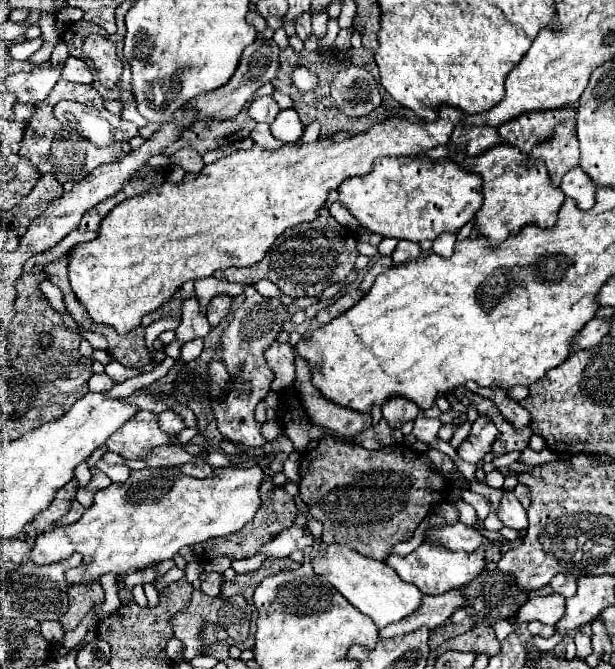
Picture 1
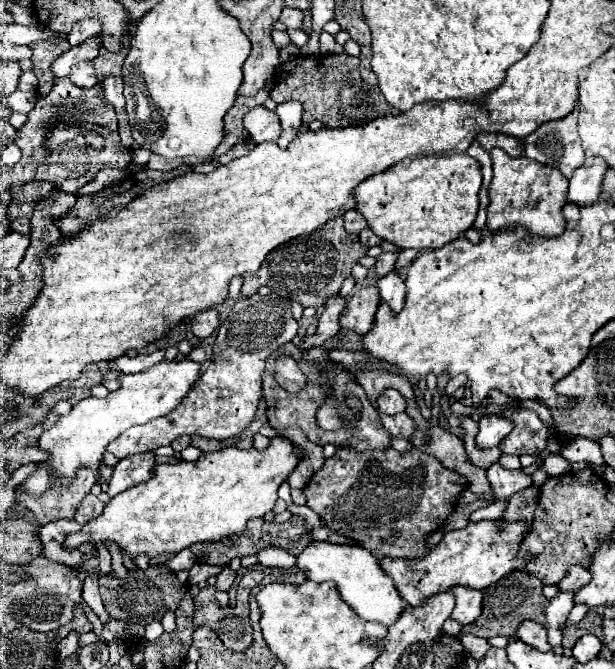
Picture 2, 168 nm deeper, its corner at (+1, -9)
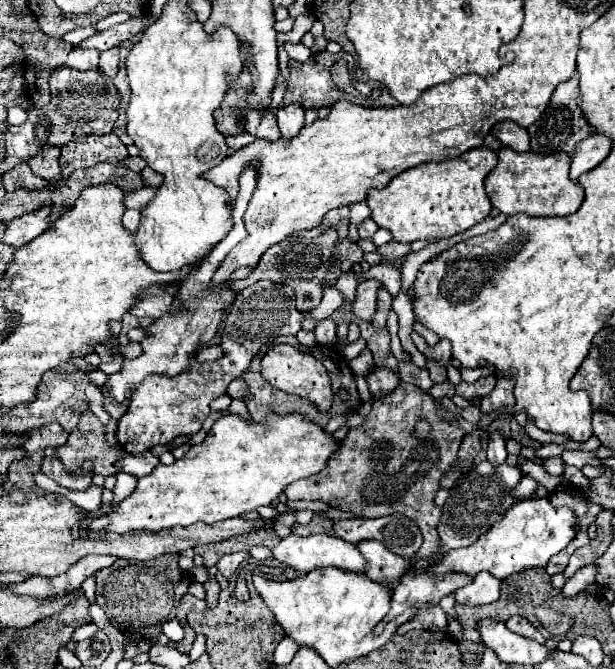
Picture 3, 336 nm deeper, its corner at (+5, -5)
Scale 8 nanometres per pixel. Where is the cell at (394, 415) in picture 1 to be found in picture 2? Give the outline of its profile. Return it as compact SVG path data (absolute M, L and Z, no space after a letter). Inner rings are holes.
M388 388L384 390L380 396L378 396L378 408L382 414L388 414L388 416L394 416L394 414L400 414L400 412L406 412L406 402L402 398L402 394L394 388Z

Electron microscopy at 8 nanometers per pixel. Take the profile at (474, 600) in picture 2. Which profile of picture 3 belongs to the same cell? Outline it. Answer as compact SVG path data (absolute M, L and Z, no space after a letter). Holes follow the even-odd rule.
M480 572L468 586L462 586L454 592L456 604L460 606L482 606L498 600L500 596L500 580L490 576L488 572Z

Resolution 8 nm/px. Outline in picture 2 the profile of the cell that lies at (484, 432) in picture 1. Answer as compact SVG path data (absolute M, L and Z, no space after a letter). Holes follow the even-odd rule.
M496 414L482 416L476 444L478 448L494 448L504 440L504 436L508 436L508 432L512 432L512 422L506 420L504 416L496 416Z

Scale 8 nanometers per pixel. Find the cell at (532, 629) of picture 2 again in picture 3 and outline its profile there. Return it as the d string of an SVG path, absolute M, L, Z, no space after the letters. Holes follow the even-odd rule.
M512 616L512 618L506 622L506 626L508 626L508 630L512 630L512 632L524 636L524 638L536 640L538 644L544 644L544 642L546 642L546 638L544 638L524 616Z

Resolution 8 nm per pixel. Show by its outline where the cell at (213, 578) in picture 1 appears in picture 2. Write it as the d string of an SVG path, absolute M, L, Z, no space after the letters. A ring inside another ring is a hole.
M224 566L224 570L218 574L216 588L218 588L218 590L230 590L234 578L236 578L236 572L234 572L230 566Z

